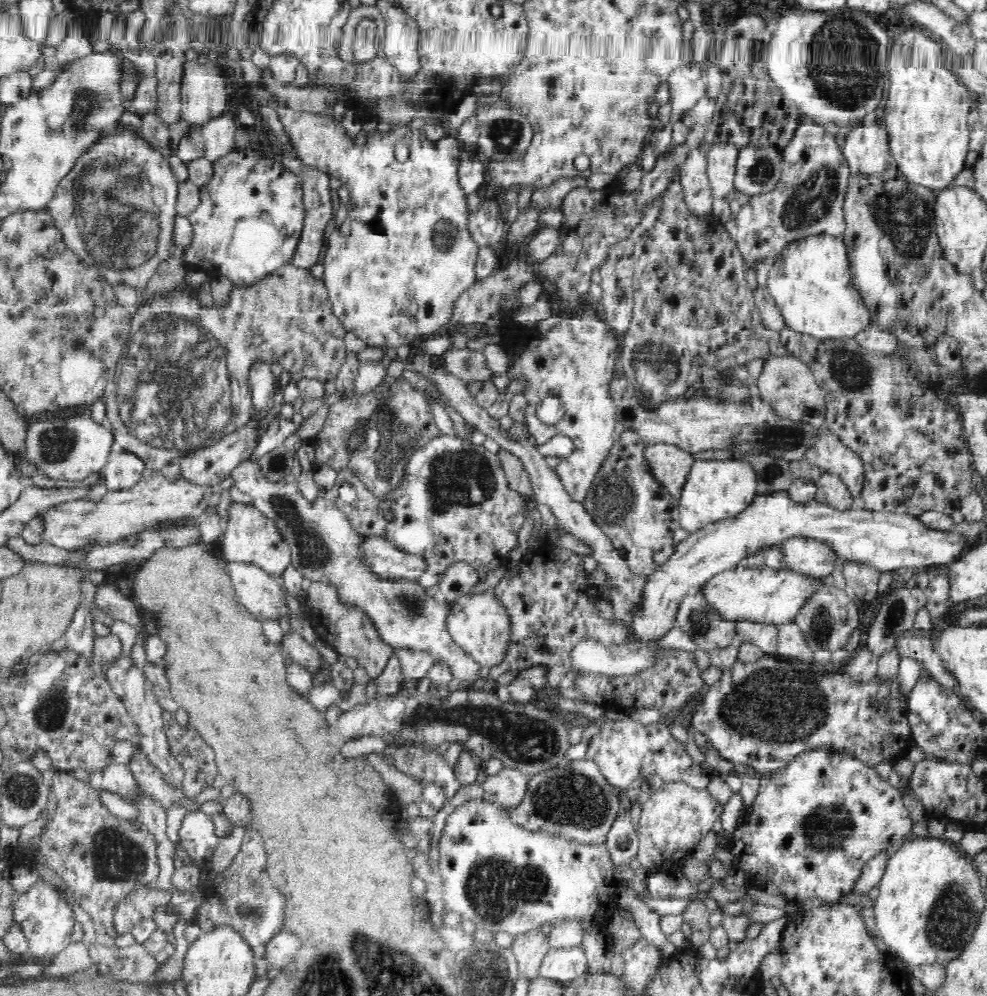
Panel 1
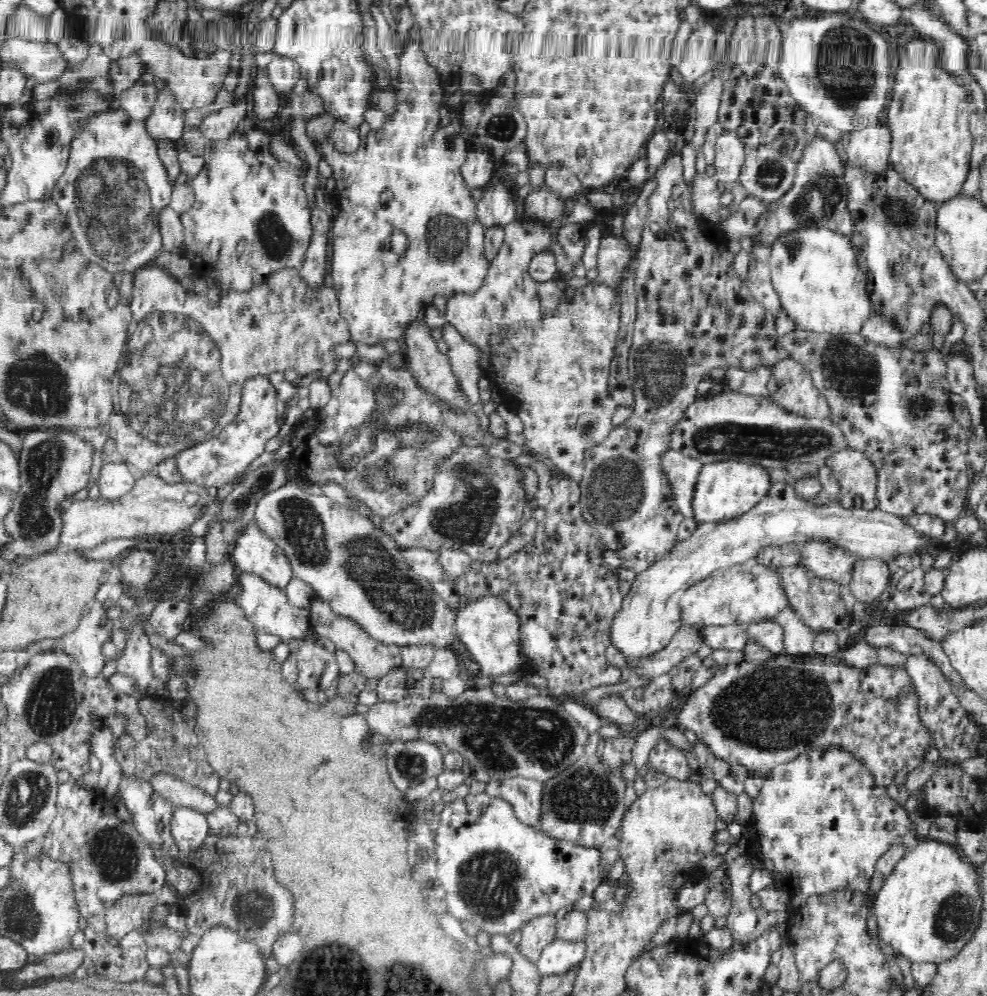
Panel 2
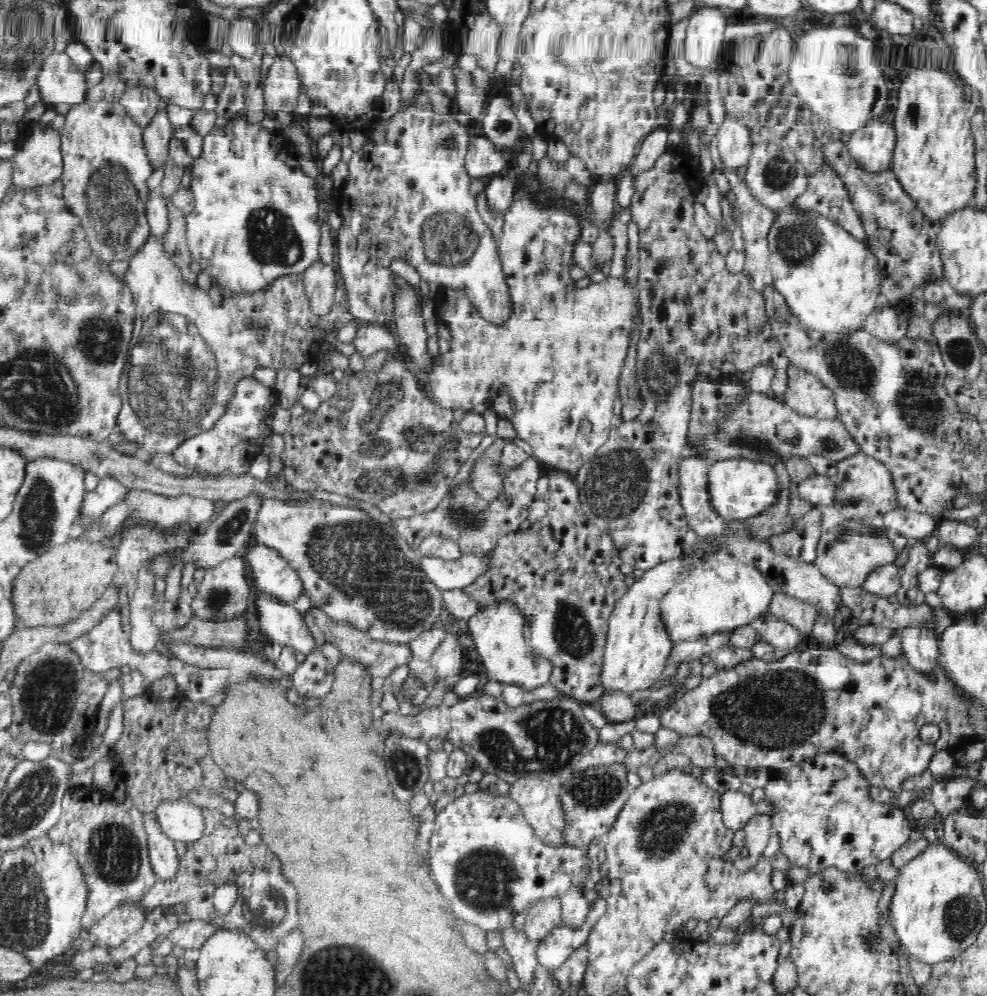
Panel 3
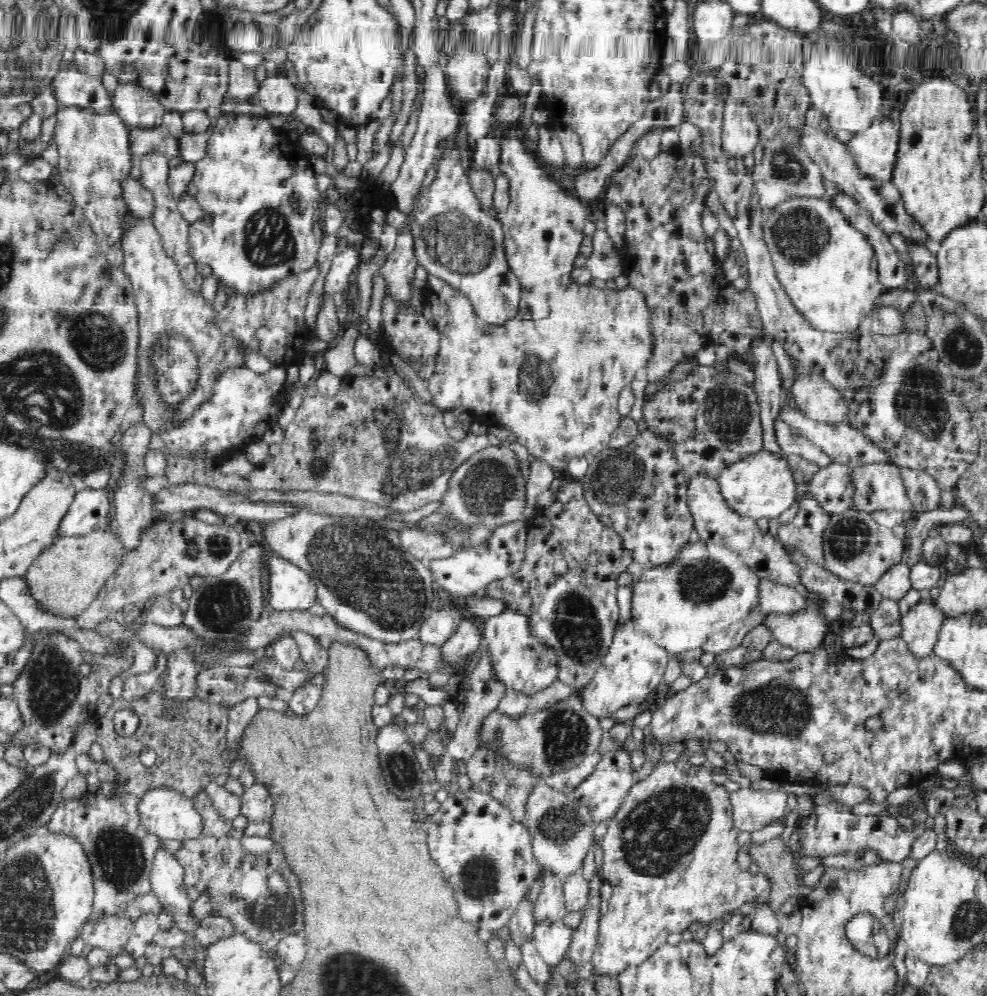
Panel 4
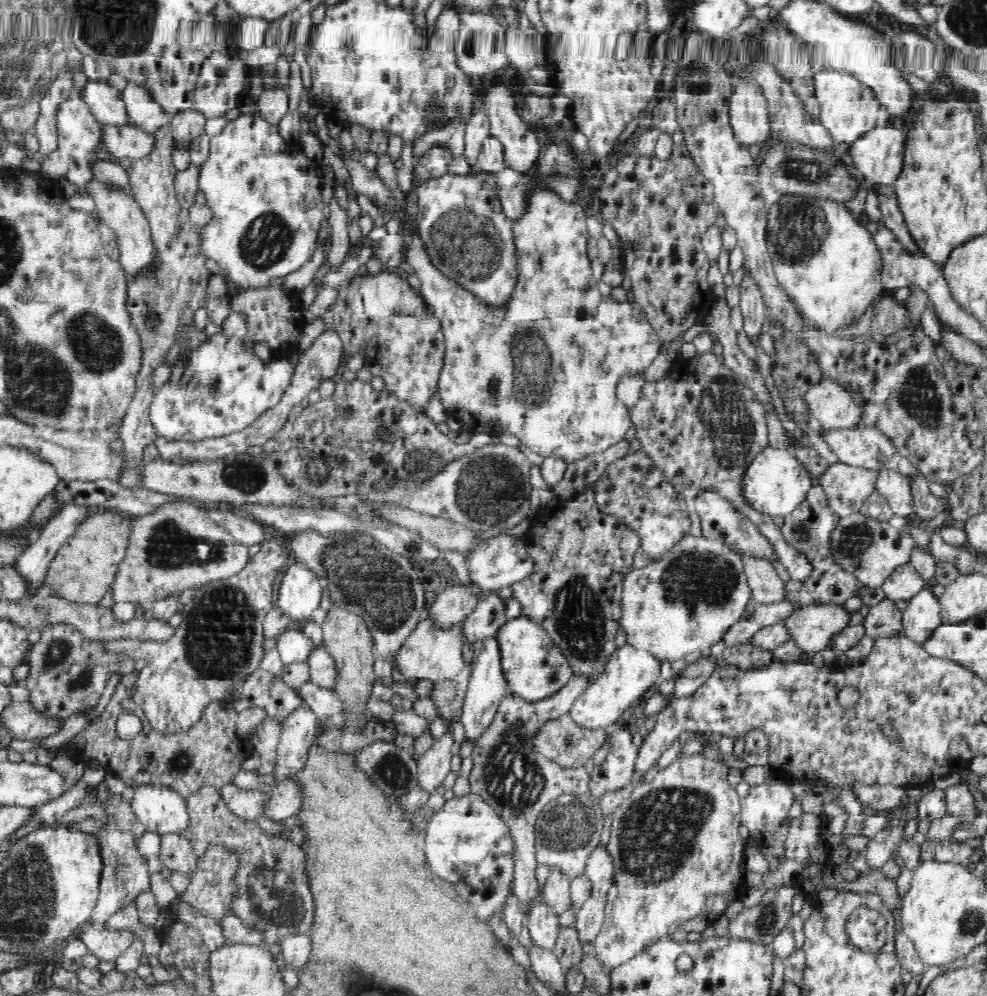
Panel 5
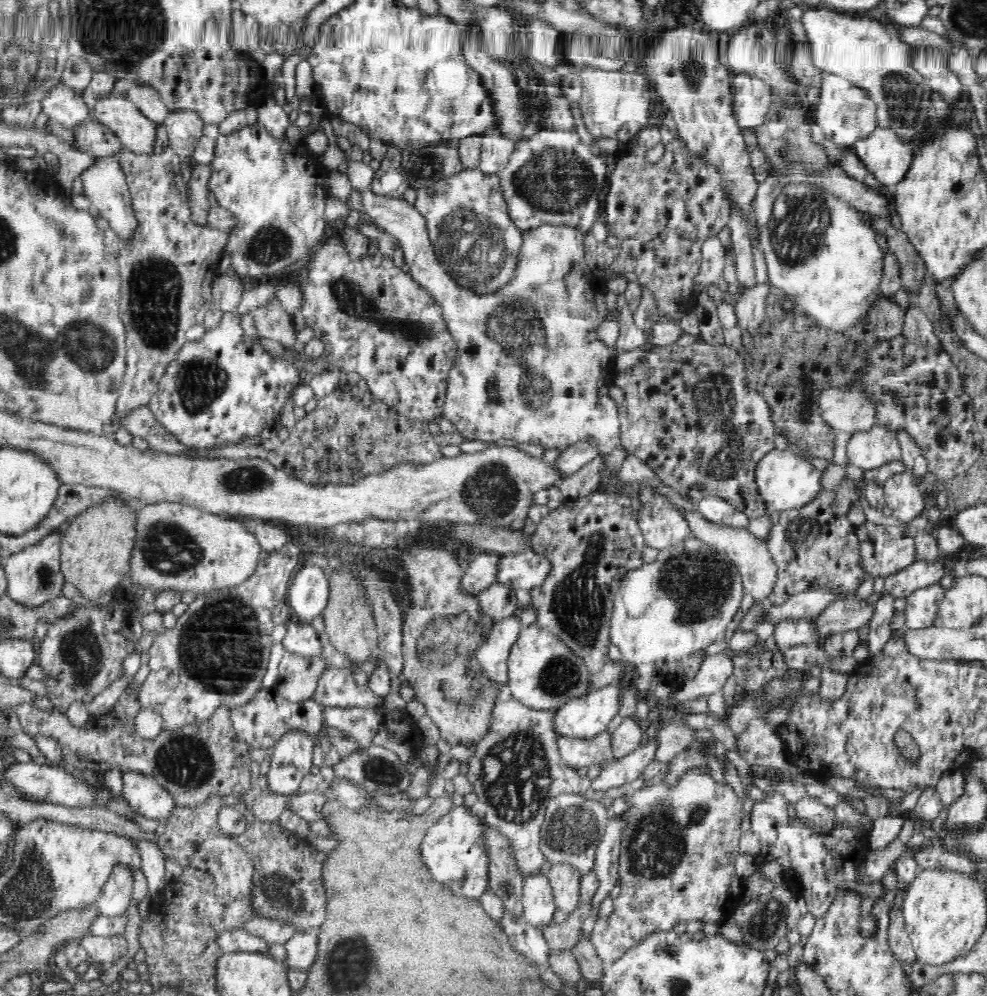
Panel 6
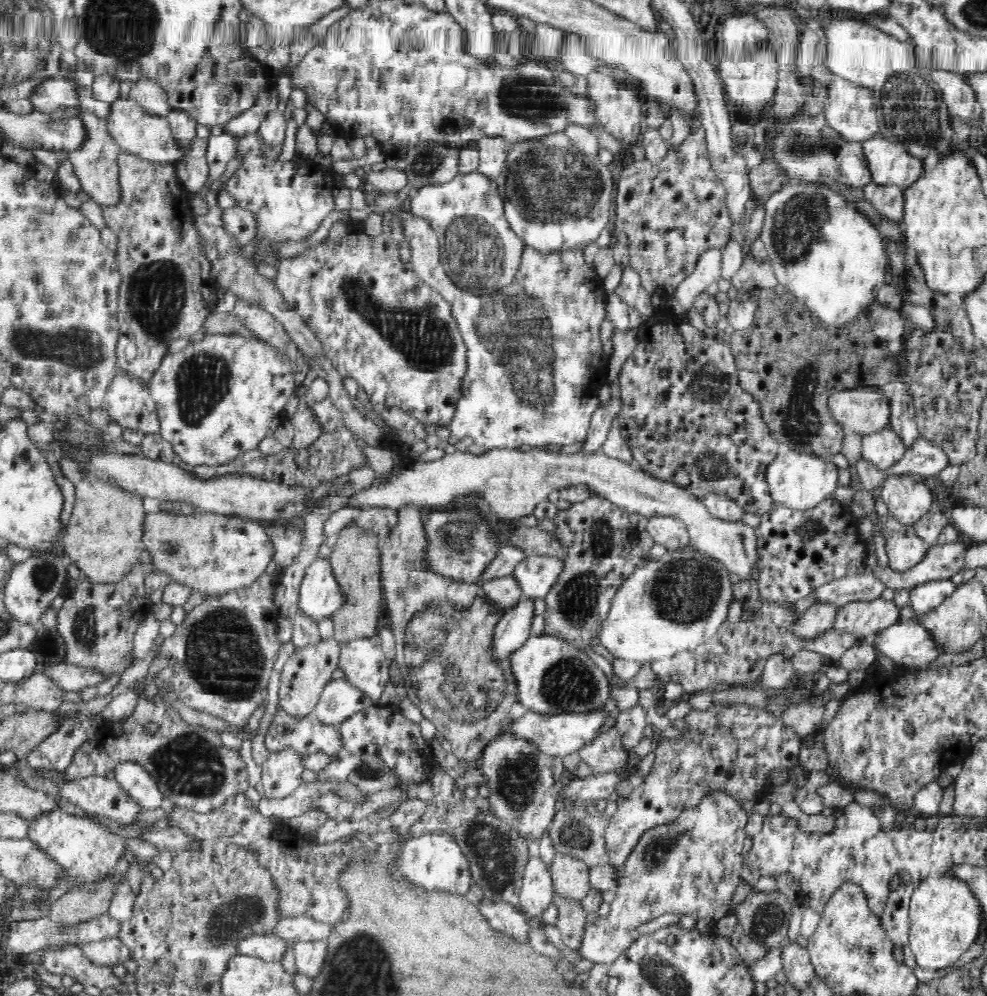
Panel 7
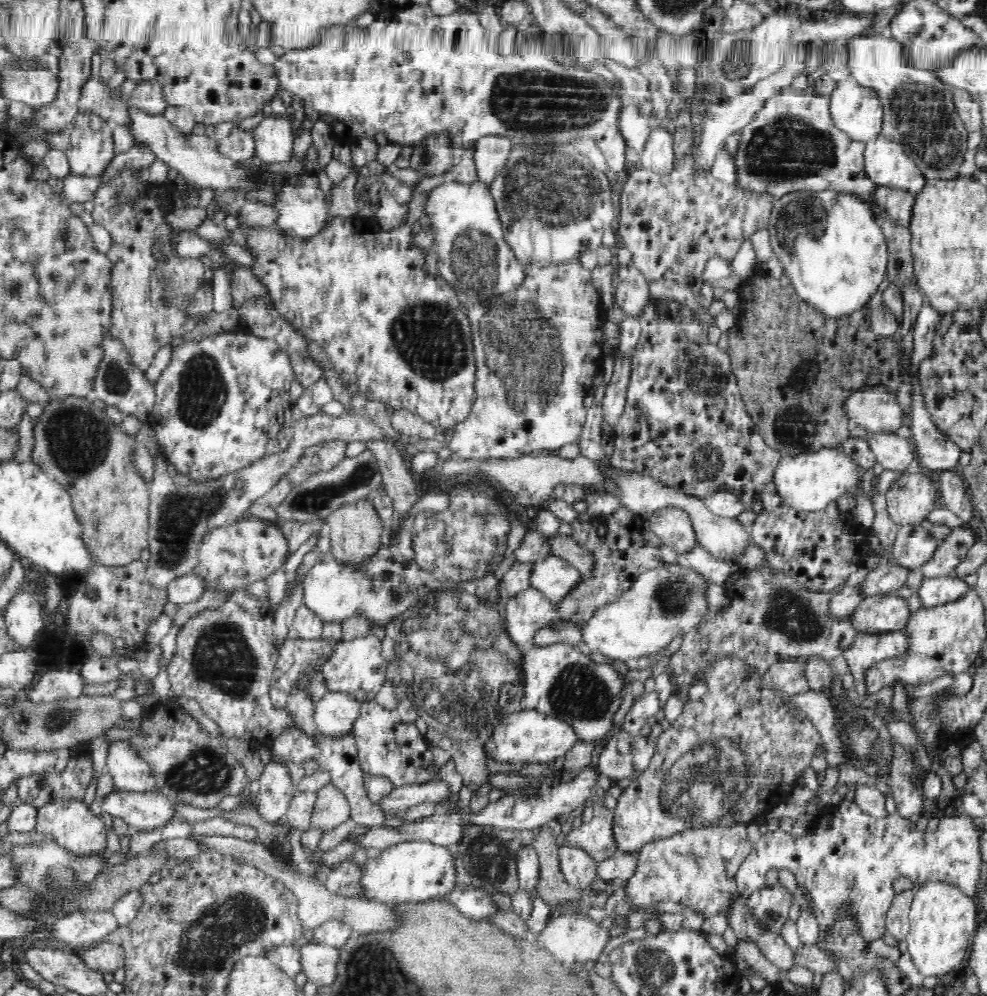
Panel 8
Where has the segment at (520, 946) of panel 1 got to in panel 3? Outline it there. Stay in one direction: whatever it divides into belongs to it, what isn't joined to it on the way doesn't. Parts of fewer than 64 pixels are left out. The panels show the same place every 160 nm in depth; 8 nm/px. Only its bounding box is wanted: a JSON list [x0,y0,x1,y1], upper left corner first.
[522,900,561,947]

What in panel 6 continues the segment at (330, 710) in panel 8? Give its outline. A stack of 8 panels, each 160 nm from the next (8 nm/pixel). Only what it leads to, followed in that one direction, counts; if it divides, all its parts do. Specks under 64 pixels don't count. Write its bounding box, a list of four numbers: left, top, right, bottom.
[313,665,383,707]

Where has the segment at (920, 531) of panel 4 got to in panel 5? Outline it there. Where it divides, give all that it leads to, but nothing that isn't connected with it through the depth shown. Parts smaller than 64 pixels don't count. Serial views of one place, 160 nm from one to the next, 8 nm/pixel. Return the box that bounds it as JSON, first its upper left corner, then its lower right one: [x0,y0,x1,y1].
[911,474,948,522]

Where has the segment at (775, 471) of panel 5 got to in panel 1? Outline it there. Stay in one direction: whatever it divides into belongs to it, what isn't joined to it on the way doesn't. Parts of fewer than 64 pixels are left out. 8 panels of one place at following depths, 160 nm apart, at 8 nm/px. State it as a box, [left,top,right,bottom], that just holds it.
[676,459,756,532]

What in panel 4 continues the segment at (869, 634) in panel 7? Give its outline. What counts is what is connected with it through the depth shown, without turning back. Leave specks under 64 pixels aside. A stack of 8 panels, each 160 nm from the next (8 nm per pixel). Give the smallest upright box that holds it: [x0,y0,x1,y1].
[762,607,830,652]

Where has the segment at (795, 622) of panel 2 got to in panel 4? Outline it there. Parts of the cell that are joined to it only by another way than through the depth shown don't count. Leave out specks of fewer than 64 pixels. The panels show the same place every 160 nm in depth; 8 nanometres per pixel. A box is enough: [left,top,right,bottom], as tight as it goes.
[758,580,811,614]

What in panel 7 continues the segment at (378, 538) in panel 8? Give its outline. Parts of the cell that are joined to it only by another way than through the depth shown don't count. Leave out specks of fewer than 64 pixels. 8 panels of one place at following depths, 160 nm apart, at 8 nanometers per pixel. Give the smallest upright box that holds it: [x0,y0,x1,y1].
[329,526,382,645]

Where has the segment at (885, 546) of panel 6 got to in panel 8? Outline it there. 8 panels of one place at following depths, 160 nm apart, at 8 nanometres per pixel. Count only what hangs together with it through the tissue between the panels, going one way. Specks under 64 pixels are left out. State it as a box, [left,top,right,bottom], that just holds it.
[892,523,939,571]

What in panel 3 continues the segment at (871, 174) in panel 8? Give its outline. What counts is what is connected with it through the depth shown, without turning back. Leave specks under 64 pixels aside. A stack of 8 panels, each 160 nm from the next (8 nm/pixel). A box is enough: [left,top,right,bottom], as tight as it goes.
[845,124,896,172]

